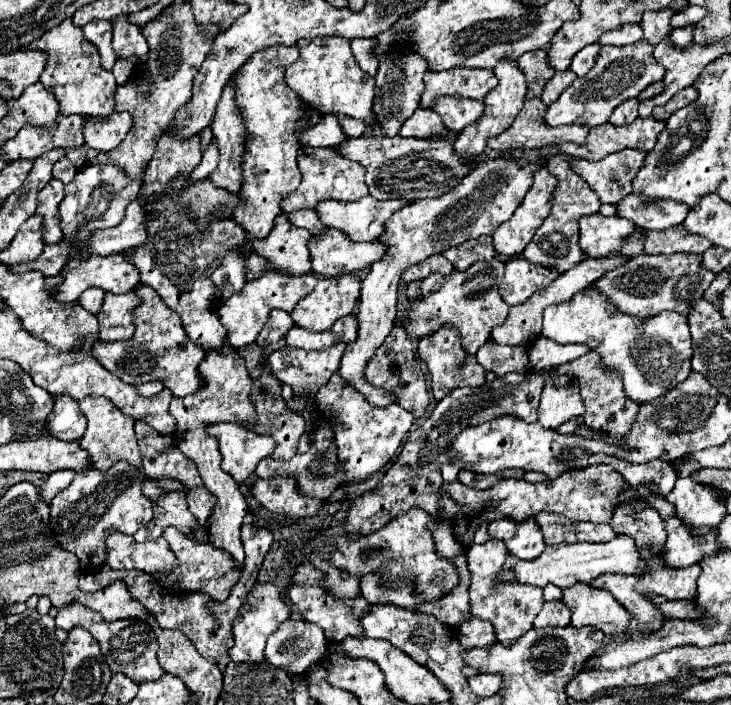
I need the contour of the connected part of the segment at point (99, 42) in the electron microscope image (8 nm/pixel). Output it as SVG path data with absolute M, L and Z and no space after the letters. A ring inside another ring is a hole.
M95 20L95 22L89 22L87 26L83 26L82 30L85 32L85 38L97 46L97 50L101 54L101 66L111 70L117 60L117 54L113 52L113 46L111 46L113 24L108 20Z

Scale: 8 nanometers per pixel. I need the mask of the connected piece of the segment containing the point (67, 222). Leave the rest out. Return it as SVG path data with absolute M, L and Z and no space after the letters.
M111 164L89 166L79 170L77 176L65 186L65 198L59 206L61 228L65 238L71 240L87 238L95 230L117 226L125 216L125 208L137 198L141 184L143 184L143 176L141 180L129 180L129 176L121 172L121 168L113 168Z

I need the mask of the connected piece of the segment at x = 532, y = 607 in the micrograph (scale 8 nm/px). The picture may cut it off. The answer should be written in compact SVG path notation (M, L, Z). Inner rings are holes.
M491 538L483 544L473 544L467 550L467 558L469 558L469 570L471 570L471 586L469 586L471 614L475 618L489 620L495 626L497 640L501 640L501 644L505 646L513 644L515 640L519 640L525 632L533 628L533 620L545 604L543 590L537 586L527 586L527 584L517 584L517 582L497 584L499 572L507 558L507 548L501 540Z

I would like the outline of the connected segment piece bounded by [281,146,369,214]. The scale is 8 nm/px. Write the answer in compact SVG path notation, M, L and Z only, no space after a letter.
M301 146L297 152L297 162L299 162L303 180L301 180L299 188L281 202L281 208L287 214L301 210L301 208L315 208L321 200L329 200L329 198L351 202L351 200L359 200L369 194L367 186L365 186L365 168L353 160L339 156L335 148Z

